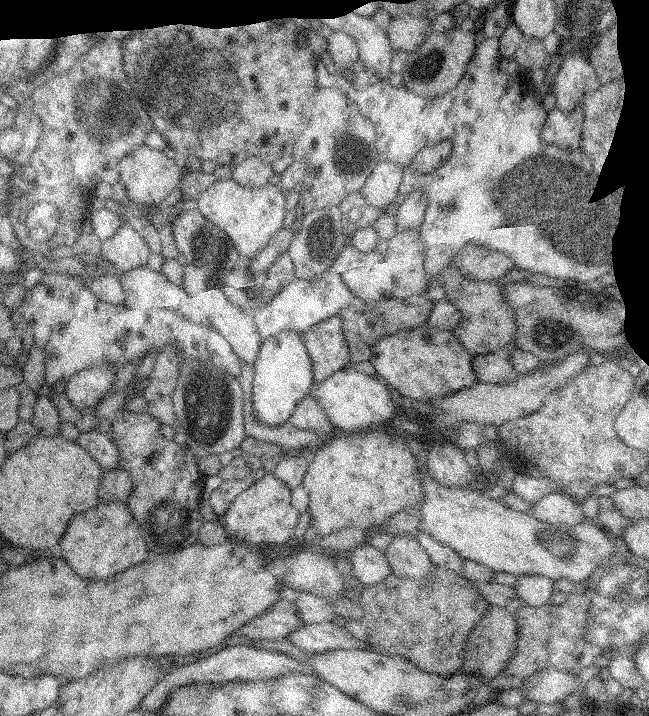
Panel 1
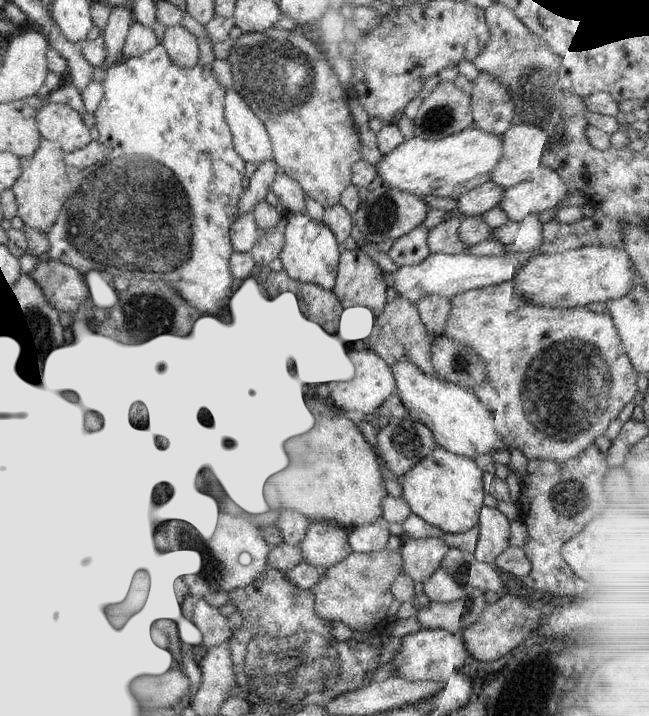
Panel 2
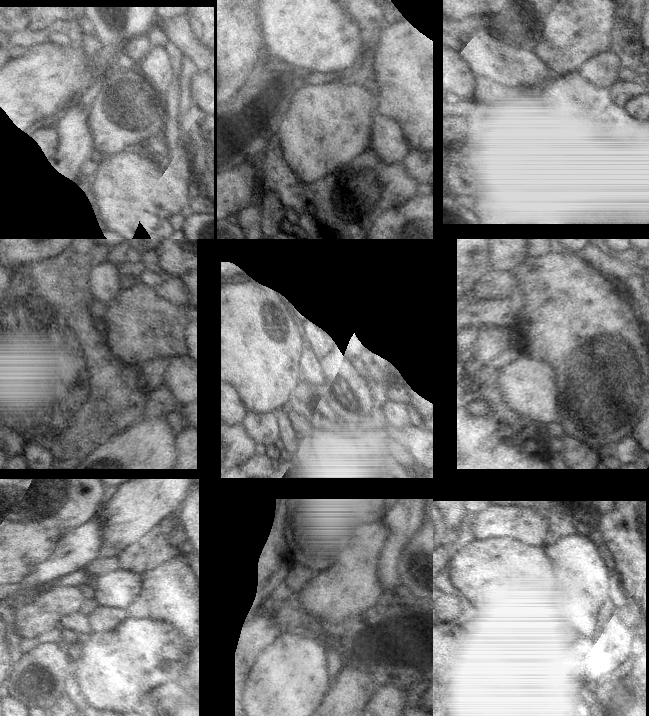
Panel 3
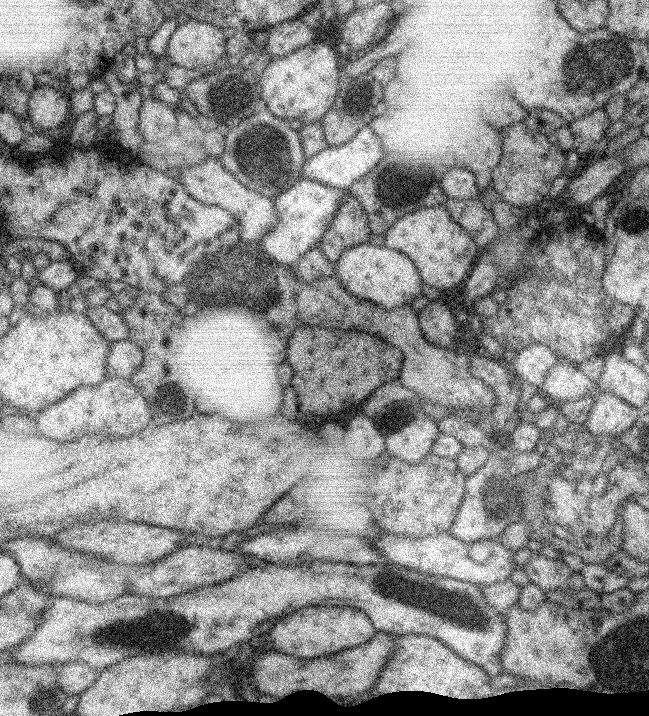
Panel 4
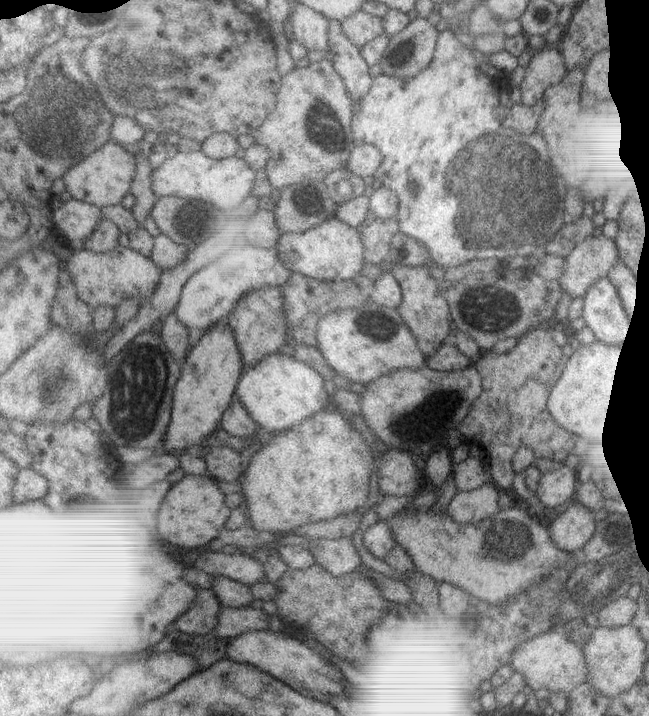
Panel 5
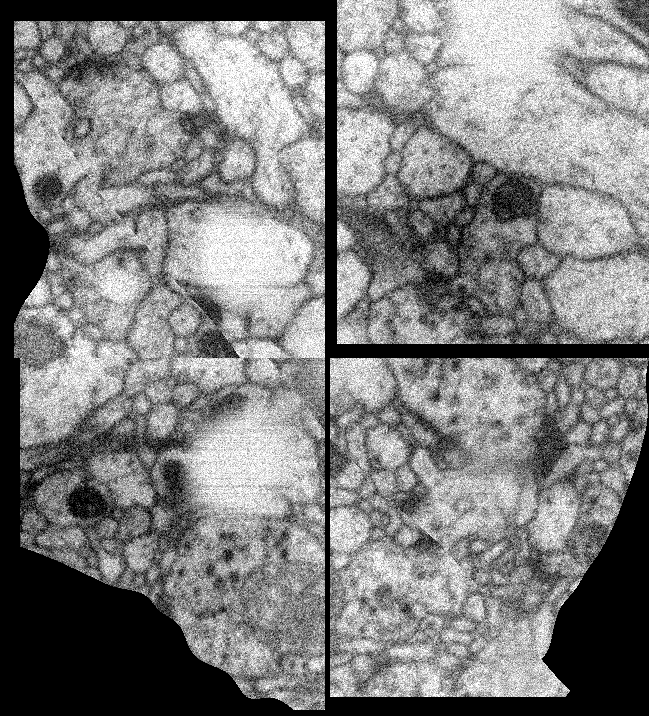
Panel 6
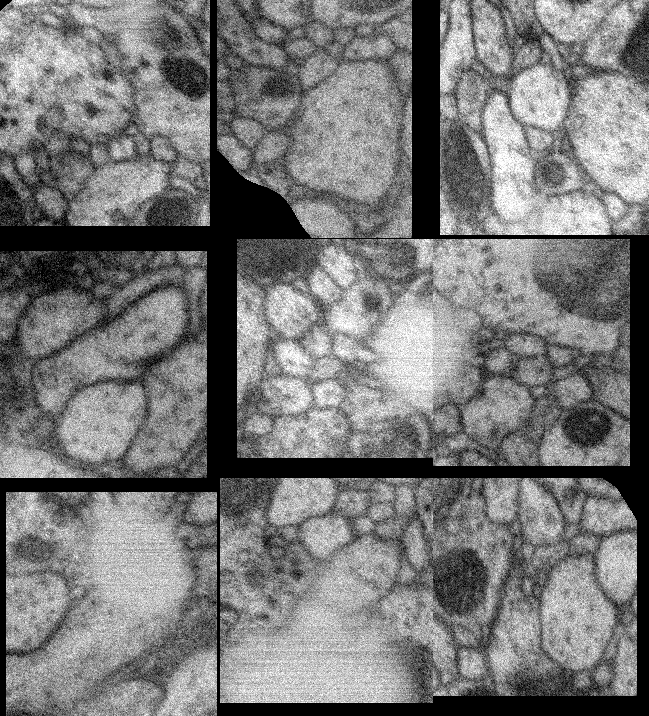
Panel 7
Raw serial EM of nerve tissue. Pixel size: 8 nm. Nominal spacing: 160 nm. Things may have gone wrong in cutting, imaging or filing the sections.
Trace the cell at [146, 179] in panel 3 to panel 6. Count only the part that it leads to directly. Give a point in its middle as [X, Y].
[55, 146]

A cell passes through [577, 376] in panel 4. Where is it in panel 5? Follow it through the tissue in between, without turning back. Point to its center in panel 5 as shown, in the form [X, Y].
[482, 503]

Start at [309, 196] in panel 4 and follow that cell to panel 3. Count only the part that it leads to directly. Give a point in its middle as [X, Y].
[582, 585]

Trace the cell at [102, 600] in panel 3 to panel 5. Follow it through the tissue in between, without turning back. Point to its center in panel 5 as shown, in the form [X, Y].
[76, 220]

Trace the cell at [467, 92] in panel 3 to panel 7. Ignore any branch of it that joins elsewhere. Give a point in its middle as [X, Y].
[469, 663]

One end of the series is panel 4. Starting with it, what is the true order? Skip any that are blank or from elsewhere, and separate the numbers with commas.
4, 6, 1, 5, 7, 2, 3

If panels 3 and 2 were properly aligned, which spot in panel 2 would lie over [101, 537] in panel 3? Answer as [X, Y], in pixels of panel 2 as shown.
[566, 283]

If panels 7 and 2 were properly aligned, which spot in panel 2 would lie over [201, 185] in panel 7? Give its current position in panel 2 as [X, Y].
[349, 218]

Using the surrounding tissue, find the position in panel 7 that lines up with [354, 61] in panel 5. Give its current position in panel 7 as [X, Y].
[173, 8]

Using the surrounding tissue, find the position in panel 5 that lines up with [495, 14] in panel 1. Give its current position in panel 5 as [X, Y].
[459, 16]

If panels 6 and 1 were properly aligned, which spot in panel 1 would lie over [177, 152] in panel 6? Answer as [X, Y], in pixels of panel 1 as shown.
[511, 445]

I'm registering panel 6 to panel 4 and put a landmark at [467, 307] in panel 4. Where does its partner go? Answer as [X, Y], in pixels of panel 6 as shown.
[204, 169]

